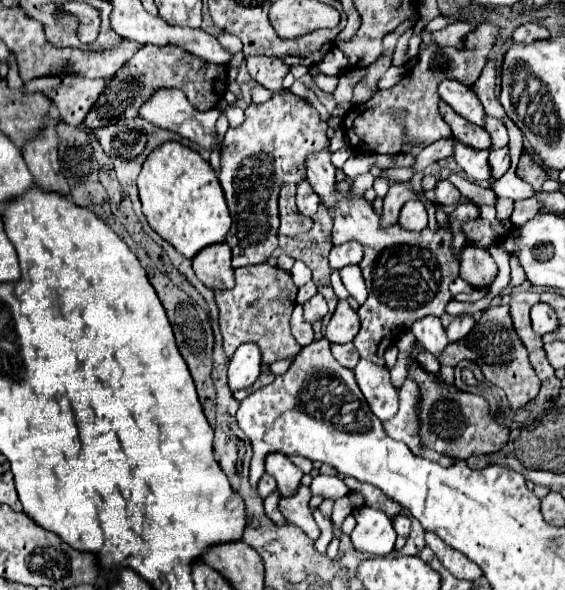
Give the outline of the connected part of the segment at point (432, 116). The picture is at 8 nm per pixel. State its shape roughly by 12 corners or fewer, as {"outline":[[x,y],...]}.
{"outline":[[472,32],[344,116],[364,154],[412,154],[450,136],[438,84],[472,86],[488,61]]}

